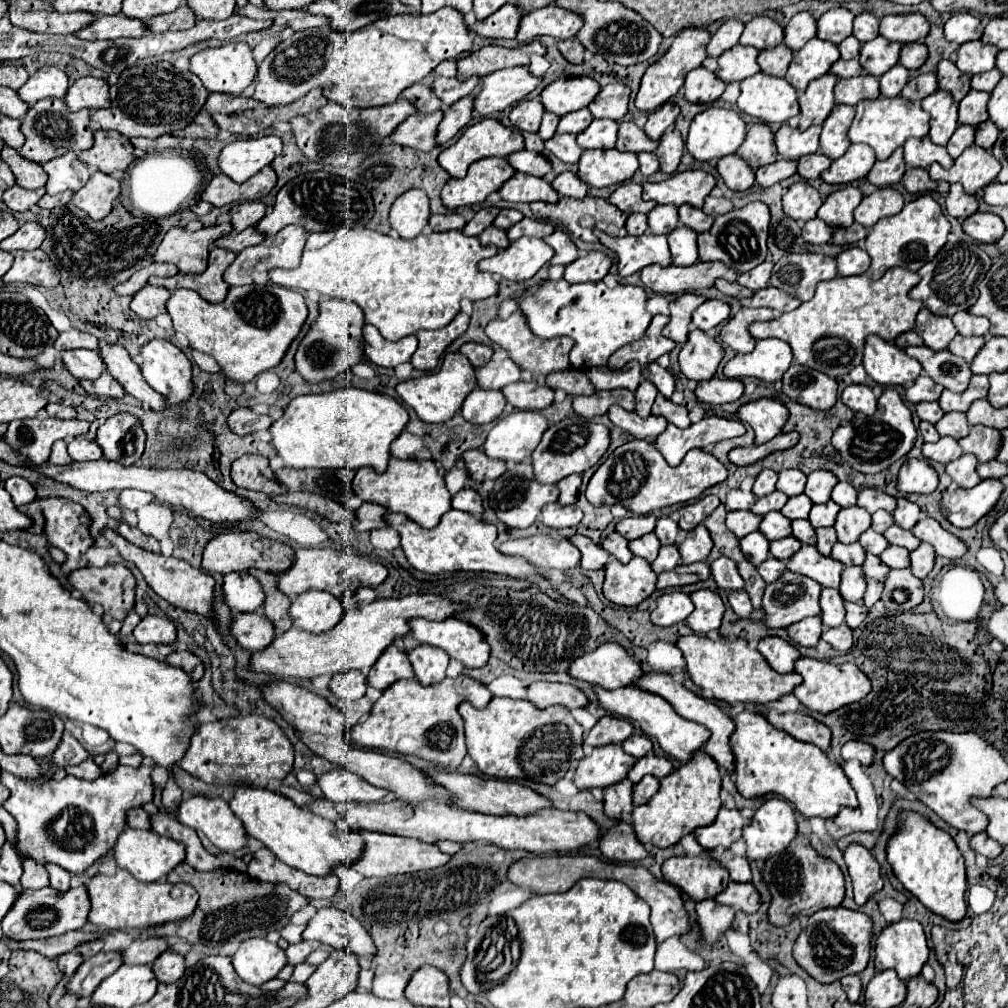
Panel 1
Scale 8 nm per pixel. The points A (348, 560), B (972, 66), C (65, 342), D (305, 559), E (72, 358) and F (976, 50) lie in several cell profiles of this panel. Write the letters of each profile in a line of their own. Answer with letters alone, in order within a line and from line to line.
A D
B F
C
E

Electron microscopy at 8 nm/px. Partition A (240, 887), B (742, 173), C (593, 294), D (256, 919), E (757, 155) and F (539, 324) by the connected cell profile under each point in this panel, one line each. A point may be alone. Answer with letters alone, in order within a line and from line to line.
A D
B
C F
E

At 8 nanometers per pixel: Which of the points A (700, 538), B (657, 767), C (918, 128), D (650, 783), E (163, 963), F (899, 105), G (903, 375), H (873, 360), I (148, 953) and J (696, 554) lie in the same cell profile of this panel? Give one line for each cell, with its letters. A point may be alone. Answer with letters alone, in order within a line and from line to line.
A J
B
C F
D
E
G H
I

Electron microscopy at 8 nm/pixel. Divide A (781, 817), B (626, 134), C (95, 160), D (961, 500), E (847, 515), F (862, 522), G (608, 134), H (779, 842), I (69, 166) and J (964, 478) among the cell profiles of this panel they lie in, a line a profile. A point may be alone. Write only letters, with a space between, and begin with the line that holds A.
A H
B
C
D
E F
G
I
J

